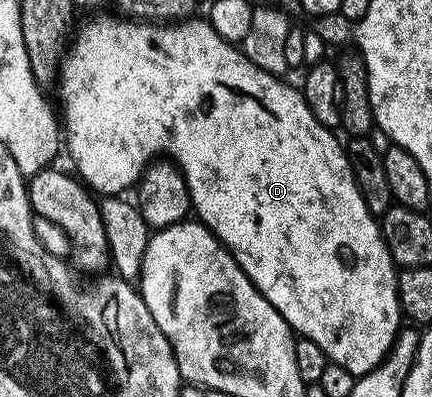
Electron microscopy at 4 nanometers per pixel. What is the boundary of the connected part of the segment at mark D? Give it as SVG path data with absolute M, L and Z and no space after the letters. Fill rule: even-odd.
M96 16L81 26L76 41L73 44L71 41L70 47L63 53L58 64L60 108L64 111L62 140L66 145L66 152L68 148L68 156L72 159L73 166L77 168L75 171L93 193L101 197L119 197L127 193L128 187L131 189L139 181L145 168L157 158L163 157L160 156L163 152L173 156L168 158L174 161L175 167L184 175L195 219L205 224L220 239L221 244L235 255L241 270L252 279L253 286L268 299L274 310L278 310L278 314L282 314L282 318L297 337L305 336L310 338L310 342L318 342L318 346L322 346L331 363L345 367L356 378L362 377L378 367L392 349L396 333L402 328L402 313L396 293L398 265L392 261L390 250L384 245L384 236L380 232L377 217L370 214L358 190L358 182L350 170L345 145L342 140L340 144L333 129L322 126L322 122L314 118L299 87L291 88L286 82L287 79L254 66L254 62L246 58L243 50L222 38L207 19L188 19L192 18L181 19L175 26L157 26L155 23L135 24L132 20L119 20L116 16Z

